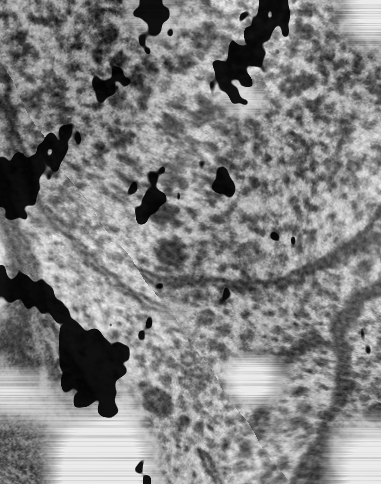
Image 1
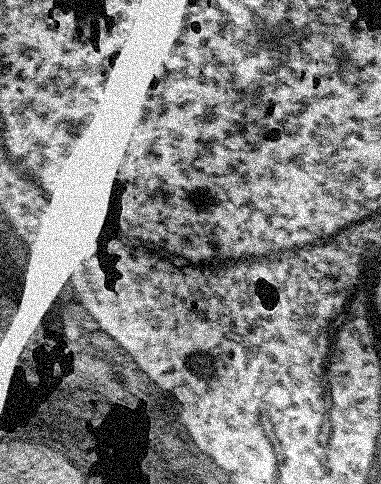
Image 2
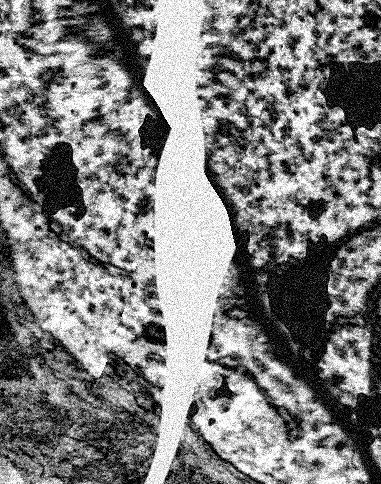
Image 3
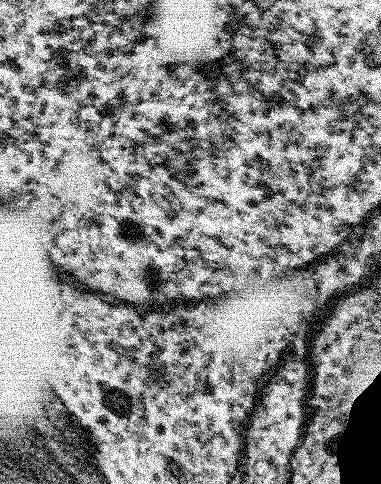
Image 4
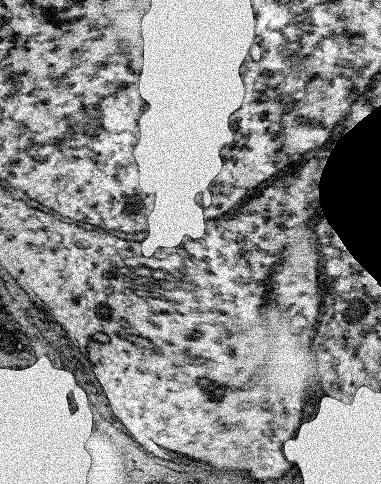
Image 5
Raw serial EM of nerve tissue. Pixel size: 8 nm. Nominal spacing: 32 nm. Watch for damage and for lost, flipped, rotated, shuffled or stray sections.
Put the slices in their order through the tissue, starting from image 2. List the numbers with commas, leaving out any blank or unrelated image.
2, 4, 1, 3, 5

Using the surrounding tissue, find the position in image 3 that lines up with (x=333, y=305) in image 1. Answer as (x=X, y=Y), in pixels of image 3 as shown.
(x=368, y=268)

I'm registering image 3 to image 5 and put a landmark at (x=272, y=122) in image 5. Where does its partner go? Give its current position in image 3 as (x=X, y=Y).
(x=361, y=175)

